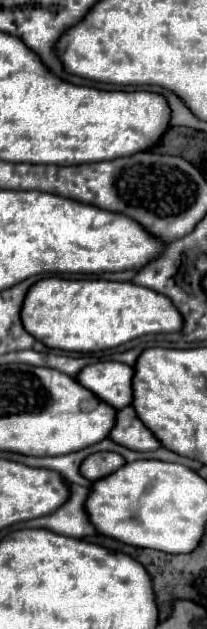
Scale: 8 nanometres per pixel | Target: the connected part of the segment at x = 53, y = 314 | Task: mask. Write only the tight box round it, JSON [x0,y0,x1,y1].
[20,279,182,353]

